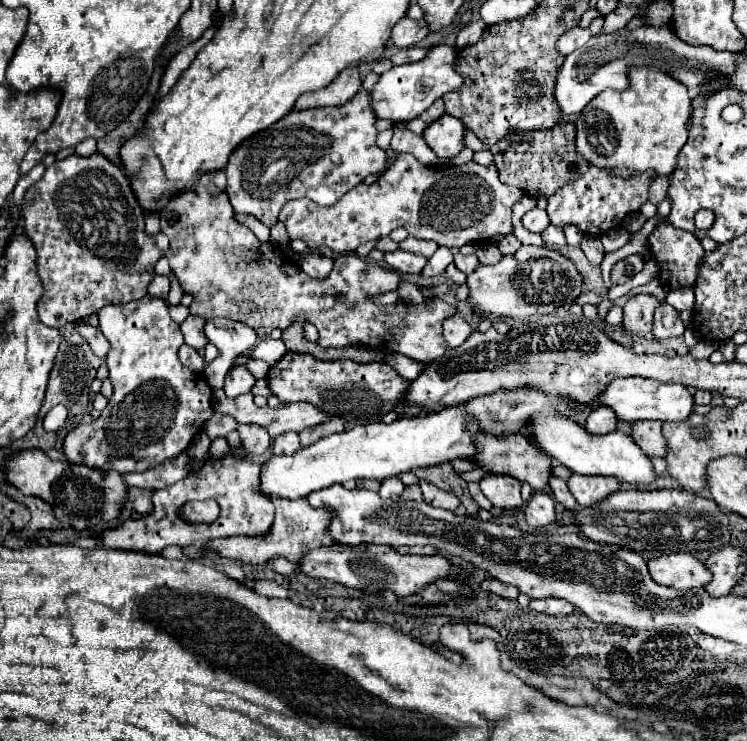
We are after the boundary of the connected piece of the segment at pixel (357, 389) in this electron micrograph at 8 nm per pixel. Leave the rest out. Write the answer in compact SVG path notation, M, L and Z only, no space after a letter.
M286 352L284 358L270 368L268 386L272 394L276 394L282 402L312 402L318 408L330 410L332 414L342 414L346 410L356 416L374 416L386 414L398 406L402 394L406 392L406 380L398 378L398 374L386 362L370 362L358 364L352 360L336 360L322 362L310 354L294 354Z

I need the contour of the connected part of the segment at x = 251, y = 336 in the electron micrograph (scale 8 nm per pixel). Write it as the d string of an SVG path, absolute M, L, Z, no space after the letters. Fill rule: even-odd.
M228 318L208 320L204 326L204 334L208 342L212 342L218 348L218 356L204 368L204 376L210 388L218 390L224 386L224 376L234 366L236 358L252 350L258 336L250 326Z

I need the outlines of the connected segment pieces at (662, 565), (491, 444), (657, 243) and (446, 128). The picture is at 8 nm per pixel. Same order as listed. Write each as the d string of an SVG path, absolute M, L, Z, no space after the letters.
M672 552L658 556L648 562L648 570L654 582L676 590L702 588L712 578L710 570L706 570L706 566L690 552Z
M470 420L470 432L474 434L474 442L478 442L478 456L474 460L478 460L482 464L482 468L494 472L494 474L504 474L504 476L514 476L520 482L528 482L532 486L532 490L540 492L548 486L548 480L552 478L552 458L548 454L544 454L542 450L538 450L538 446L534 446L532 440L528 440L522 434L512 434L508 438L494 438L490 434L482 434L474 422Z
M664 220L648 236L648 246L650 246L650 252L652 252L658 268L660 268L662 284L666 284L670 290L680 290L680 288L692 288L694 286L694 282L698 280L700 262L702 262L702 256L704 256L704 248L694 234L690 234L686 230L678 230L674 226L670 226L670 222Z
M444 114L424 130L424 140L438 158L450 160L464 150L464 132L466 126L458 118Z

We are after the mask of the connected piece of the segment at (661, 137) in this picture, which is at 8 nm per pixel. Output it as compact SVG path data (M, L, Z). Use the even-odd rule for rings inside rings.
M646 66L630 68L630 88L624 92L604 90L600 92L586 110L582 110L576 118L576 150L590 162L590 166L606 168L620 178L634 178L636 174L654 172L654 178L670 176L678 164L678 152L688 138L690 128L690 96L688 88L674 80L672 76L652 70Z

